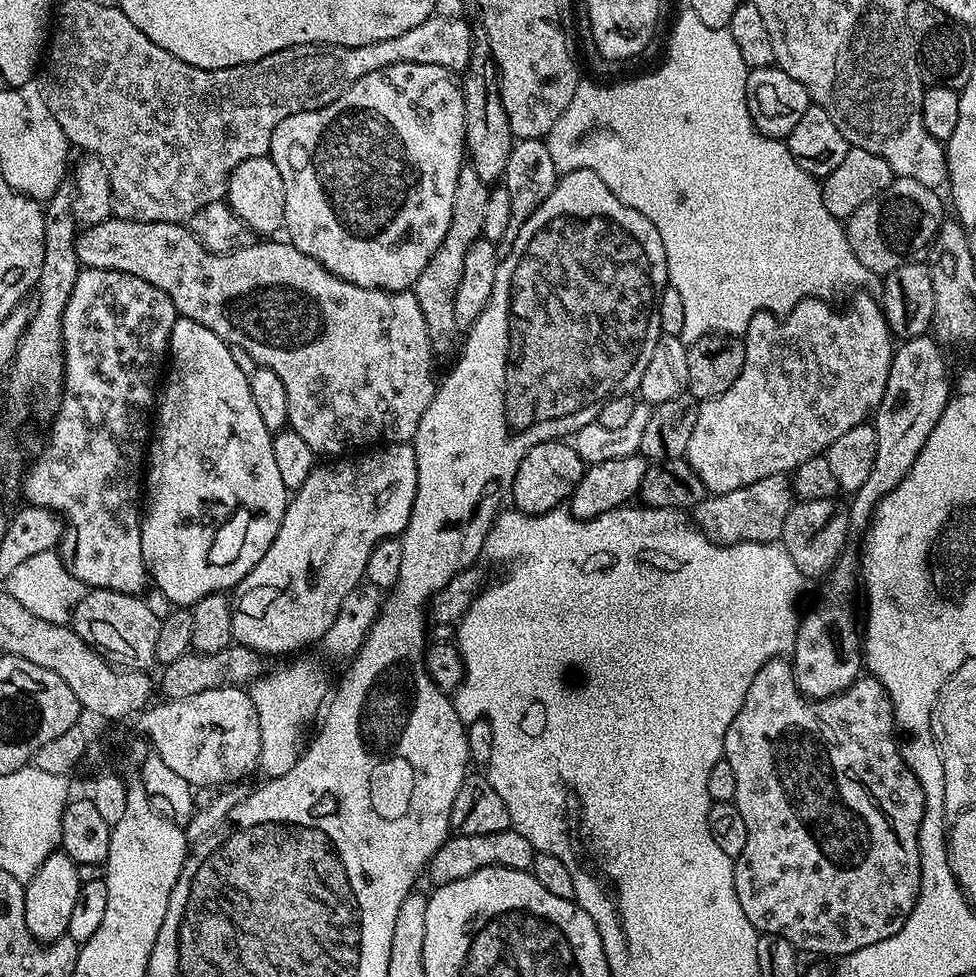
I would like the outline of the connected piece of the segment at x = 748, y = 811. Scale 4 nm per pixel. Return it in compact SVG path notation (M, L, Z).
M777 658L775 660L768 660L766 666L762 666L762 670L758 670L758 674L754 674L754 678L748 687L746 698L742 702L742 710L738 710L734 722L730 722L730 730L726 730L722 758L726 762L730 762L730 766L734 770L734 794L736 795L734 803L738 806L738 814L742 814L742 818L746 822L746 846L742 849L742 854L734 857L734 890L738 894L738 902L742 902L742 911L746 913L746 918L750 918L750 922L756 927L757 932L769 936L777 936L778 938L786 938L786 942L790 942L797 950L804 954L807 954L807 952L817 952L820 956L843 958L849 956L851 952L862 950L866 946L874 946L874 942L882 942L886 938L898 934L898 930L902 930L906 918L910 918L910 914L914 910L916 899L920 893L920 823L924 817L924 795L922 794L922 786L918 782L918 778L904 761L904 753L901 745L898 743L896 712L892 708L888 691L884 689L882 682L878 682L875 676L871 674L864 674L861 675L860 679L854 681L845 692L840 692L829 700L809 700L803 692L800 692L796 685L796 676L792 673L792 665L787 659Z

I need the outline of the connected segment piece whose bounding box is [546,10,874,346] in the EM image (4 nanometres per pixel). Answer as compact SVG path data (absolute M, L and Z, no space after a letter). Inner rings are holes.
M684 10L677 18L676 25L672 28L672 37L668 40L668 61L657 72L652 72L649 76L640 76L637 80L628 80L625 84L616 84L613 88L607 88L604 84L581 82L574 90L574 98L570 98L570 106L562 110L562 118L554 122L546 137L550 158L554 158L557 173L590 170L598 174L598 178L602 178L602 182L610 186L610 194L614 194L618 202L638 210L638 214L654 222L658 234L662 237L662 246L666 246L666 266L671 287L676 288L678 294L682 294L686 319L679 337L686 346L698 342L698 338L702 338L708 332L743 337L756 312L783 314L794 310L794 306L798 306L798 302L803 300L819 298L831 301L832 296L840 296L843 292L867 289L864 287L874 280L873 273L869 272L866 266L862 266L862 262L858 262L848 241L845 225L836 220L834 214L830 214L830 210L826 210L820 193L821 181L806 174L806 170L802 170L802 166L794 162L783 139L763 136L754 126L748 109L749 71L746 62L742 62L742 53L727 28L706 26L706 22L698 18L698 14Z

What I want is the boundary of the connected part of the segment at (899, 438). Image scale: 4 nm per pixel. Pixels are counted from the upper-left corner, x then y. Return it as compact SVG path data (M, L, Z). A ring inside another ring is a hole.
M925 334L905 339L901 344L904 345L893 351L884 397L874 413L878 450L870 478L862 482L857 492L851 493L852 504L847 505L848 526L852 530L867 529L882 498L910 474L918 454L922 454L922 446L926 446L926 438L930 438L930 430L938 426L938 418L942 418L950 399L948 360L940 341Z

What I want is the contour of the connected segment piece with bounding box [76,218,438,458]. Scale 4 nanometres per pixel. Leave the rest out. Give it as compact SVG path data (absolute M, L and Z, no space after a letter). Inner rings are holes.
M113 218L105 224L90 224L81 227L76 234L76 253L84 268L101 268L102 270L118 270L126 274L134 274L150 286L158 286L174 302L177 313L185 320L193 320L206 330L214 330L218 338L222 338L230 346L242 346L250 354L253 362L261 368L274 370L278 378L282 378L282 386L286 386L286 402L288 403L288 423L301 438L306 441L306 446L314 450L321 457L336 458L341 454L348 454L351 448L364 450L367 444L380 446L383 444L407 444L415 441L418 422L422 422L422 414L426 414L426 406L434 398L438 387L438 375L432 369L432 336L426 326L426 318L422 314L422 306L418 306L415 291L383 292L381 288L363 288L354 286L342 278L338 278L326 266L322 266L314 258L302 254L290 242L284 244L263 244L257 242L249 248L236 248L233 252L211 252L198 242L192 233L191 227L183 223L171 224L170 222L141 222L140 220L121 220Z

